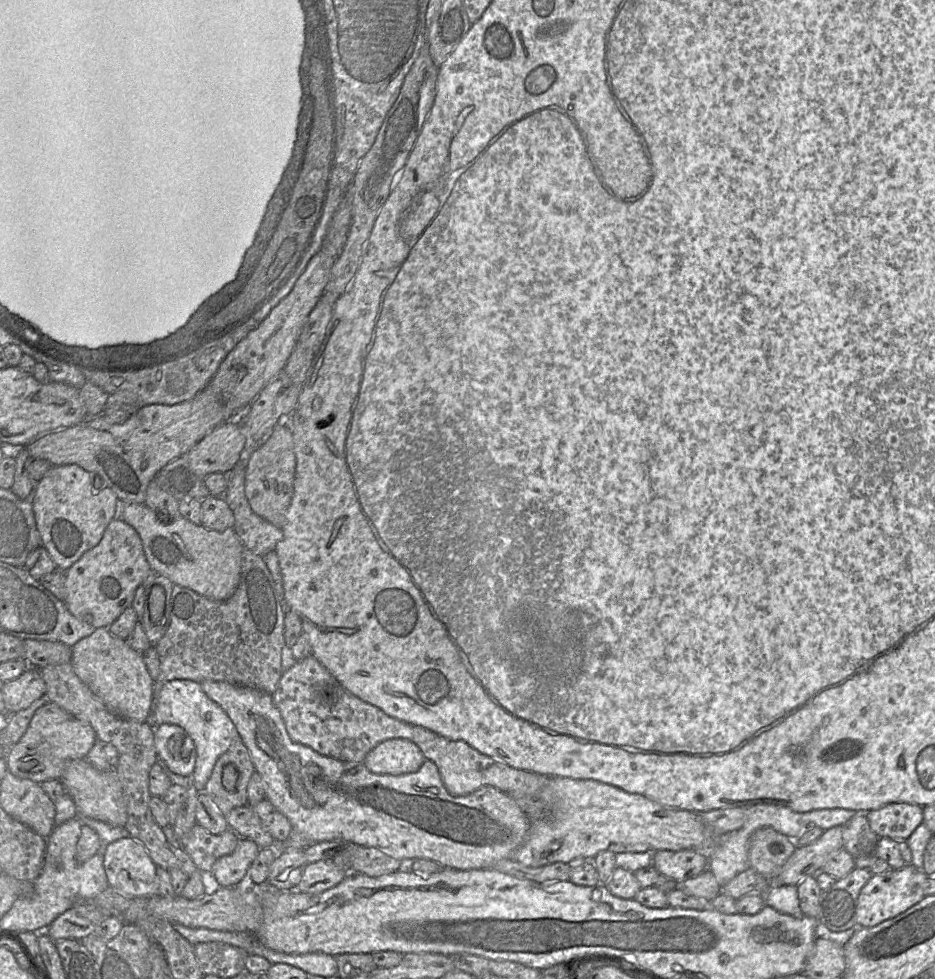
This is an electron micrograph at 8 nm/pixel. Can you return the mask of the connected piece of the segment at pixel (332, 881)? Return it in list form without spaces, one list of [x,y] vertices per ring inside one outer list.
[[[328,861],[306,864],[296,887],[304,894],[320,894],[339,884],[348,873]]]

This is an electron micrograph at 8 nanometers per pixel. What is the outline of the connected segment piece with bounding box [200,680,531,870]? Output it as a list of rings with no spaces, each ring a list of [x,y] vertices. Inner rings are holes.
[[[204,680],[200,685],[206,695],[216,702],[234,723],[240,738],[249,751],[255,771],[260,775],[263,781],[266,800],[289,820],[295,832],[302,834],[311,843],[333,841],[348,842],[361,847],[377,848],[390,857],[401,860],[404,863],[416,859],[425,859],[438,863],[444,869],[471,870],[491,868],[499,860],[513,858],[515,852],[520,848],[527,837],[531,822],[523,808],[514,798],[495,787],[483,786],[470,794],[453,796],[444,786],[437,766],[433,762],[427,760],[417,772],[411,774],[391,776],[371,773],[363,763],[348,763],[336,760],[320,755],[309,747],[293,742],[287,733],[279,710],[273,703],[271,694],[251,687],[235,685],[223,681]]]

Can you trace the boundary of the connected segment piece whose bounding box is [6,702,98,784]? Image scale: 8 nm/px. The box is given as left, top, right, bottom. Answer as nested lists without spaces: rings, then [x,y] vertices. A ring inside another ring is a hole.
[[[48,702],[36,710],[25,733],[8,752],[7,769],[17,777],[38,784],[51,779],[60,780],[65,764],[85,759],[96,741],[96,733],[89,724],[76,719],[56,703]]]

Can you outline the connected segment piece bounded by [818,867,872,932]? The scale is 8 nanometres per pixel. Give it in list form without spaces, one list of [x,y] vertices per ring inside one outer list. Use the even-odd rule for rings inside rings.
[[[854,868],[845,877],[837,879],[828,889],[822,891],[818,920],[834,932],[856,925],[856,904],[862,887],[871,878],[868,869]]]

